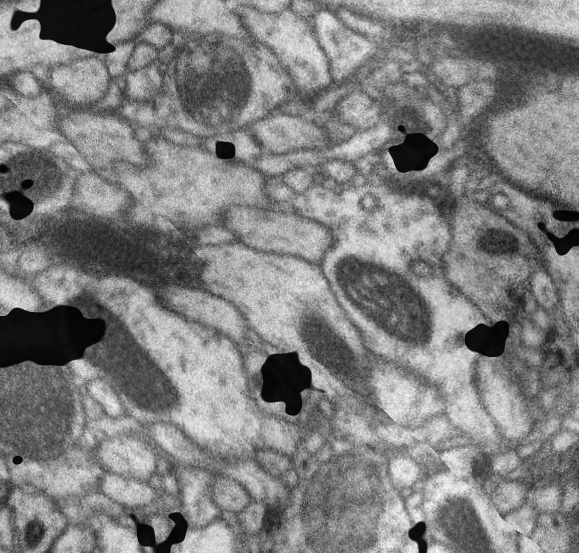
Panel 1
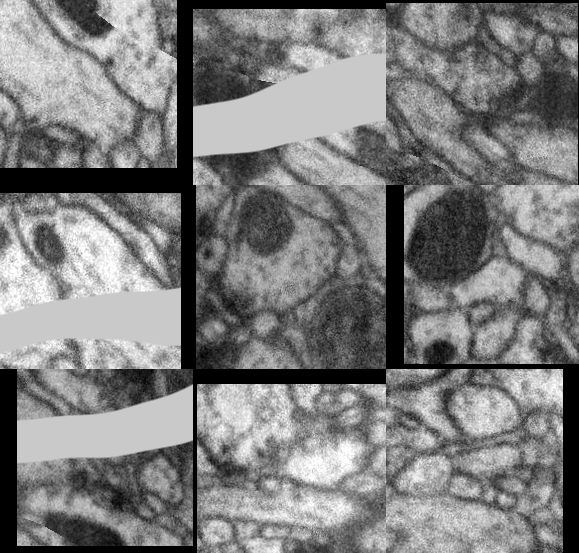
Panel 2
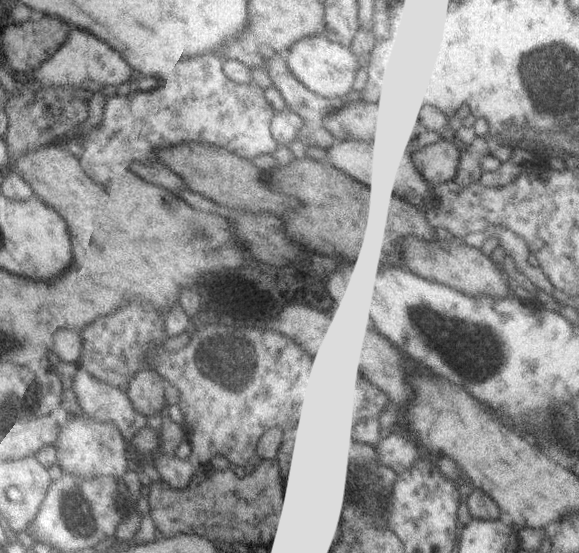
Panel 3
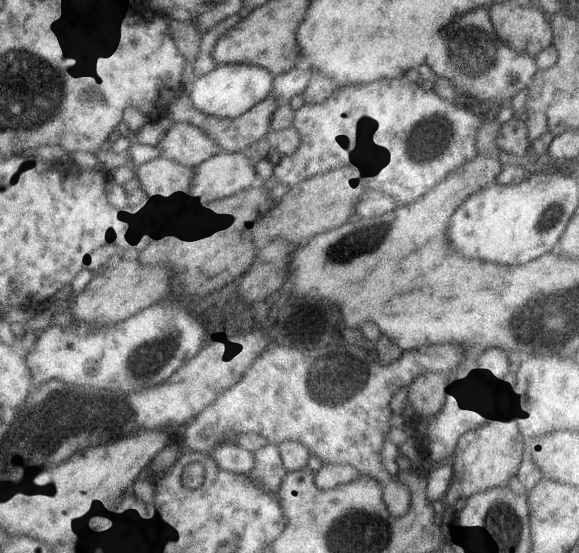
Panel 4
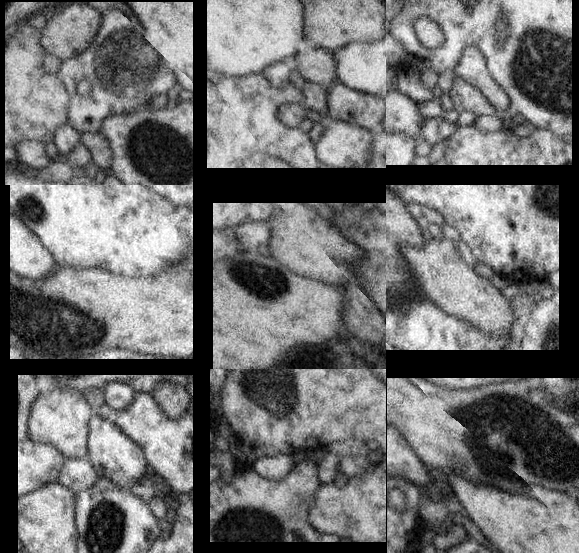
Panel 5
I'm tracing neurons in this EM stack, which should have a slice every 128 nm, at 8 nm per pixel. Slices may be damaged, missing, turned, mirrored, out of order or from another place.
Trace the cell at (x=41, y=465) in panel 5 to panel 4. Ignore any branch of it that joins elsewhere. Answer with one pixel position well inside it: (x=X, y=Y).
(x=569, y=458)

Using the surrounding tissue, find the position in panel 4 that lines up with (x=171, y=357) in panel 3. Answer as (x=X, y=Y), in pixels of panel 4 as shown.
(x=391, y=369)

